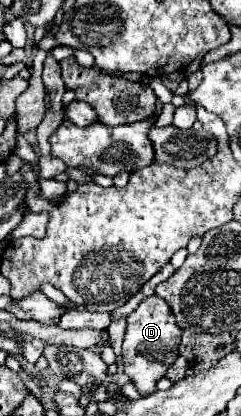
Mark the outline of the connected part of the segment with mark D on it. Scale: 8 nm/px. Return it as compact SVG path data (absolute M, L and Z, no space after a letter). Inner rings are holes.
M152 296L152 300L144 300L128 318L128 328L122 344L122 370L134 382L140 396L148 396L156 392L156 382L164 378L166 370L180 356L178 346L182 338L182 330L178 328L168 304L160 300L160 296Z

